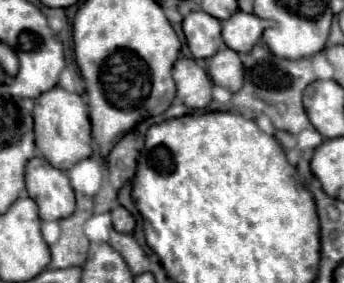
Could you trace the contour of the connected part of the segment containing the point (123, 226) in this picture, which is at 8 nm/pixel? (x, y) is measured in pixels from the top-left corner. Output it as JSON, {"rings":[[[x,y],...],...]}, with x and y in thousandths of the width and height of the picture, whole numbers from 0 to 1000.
{"rings":[[[334,728],[334,735],[323,742],[323,770],[328,770],[328,806],[334,806],[340,820],[369,820],[369,827],[387,820],[387,806],[392,806],[392,770],[381,763],[381,749],[375,749],[369,735]]]}

